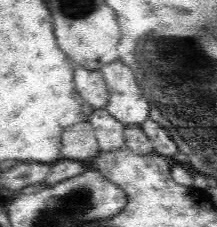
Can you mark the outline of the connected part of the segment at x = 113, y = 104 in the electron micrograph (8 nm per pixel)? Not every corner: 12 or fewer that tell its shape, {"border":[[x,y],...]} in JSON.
{"border":[[122,61],[101,68],[110,93],[105,109],[141,125],[150,106]]}

